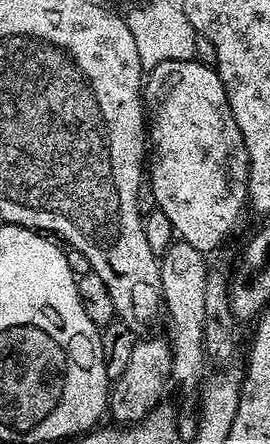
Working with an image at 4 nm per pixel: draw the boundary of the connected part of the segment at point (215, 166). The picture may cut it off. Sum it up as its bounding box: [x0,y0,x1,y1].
[143,59,249,254]

